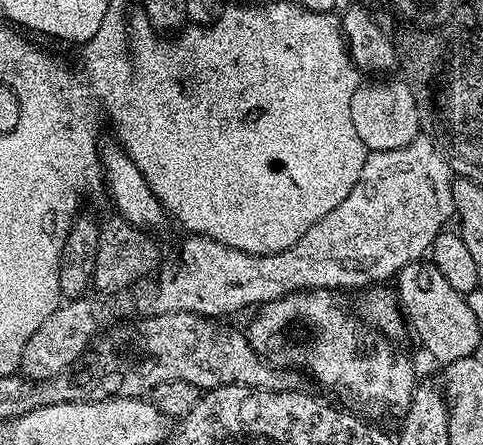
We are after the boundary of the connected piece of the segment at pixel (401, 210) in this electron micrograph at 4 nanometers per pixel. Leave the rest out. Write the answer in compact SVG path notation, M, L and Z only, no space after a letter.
M418 137L413 139L407 146L397 149L387 149L386 151L369 151L363 161L363 169L359 175L359 181L355 181L352 184L351 193L347 193L347 197L343 197L339 201L339 205L335 205L331 209L331 213L322 215L317 218L311 225L311 229L307 229L301 232L298 239L295 239L290 245L284 249L278 249L273 255L249 255L246 251L236 251L231 249L227 245L223 245L219 241L214 239L208 239L205 235L190 234L189 239L185 239L181 243L181 248L177 251L177 256L174 257L170 263L162 262L159 267L158 277L149 277L141 280L137 288L133 287L124 291L112 292L101 304L97 304L95 300L89 299L90 297L82 297L80 299L71 299L62 302L61 306L55 309L55 313L51 313L51 317L47 317L47 321L43 321L43 325L39 325L39 329L35 329L35 333L31 333L31 341L27 341L27 345L23 349L21 354L21 366L20 370L24 372L26 376L38 379L54 379L59 373L63 373L63 369L67 369L73 363L78 362L84 356L85 352L89 349L89 344L94 339L98 338L99 332L97 331L101 327L101 319L125 319L128 315L146 315L146 317L152 317L155 315L166 315L167 313L179 313L180 311L194 311L197 315L203 315L206 317L225 317L221 315L233 315L236 311L241 311L244 307L249 307L252 303L256 305L264 305L272 301L272 299L278 299L284 295L289 295L292 291L332 291L334 293L341 291L349 291L352 287L356 289L368 289L374 285L384 284L386 281L392 280L398 272L401 271L403 265L411 265L412 263L424 260L426 256L430 254L430 247L435 241L438 234L446 230L447 225L445 222L450 218L451 220L455 215L455 208L453 205L453 184L455 182L454 172L451 170L449 160L441 154L441 150L436 147L434 143L427 137Z

